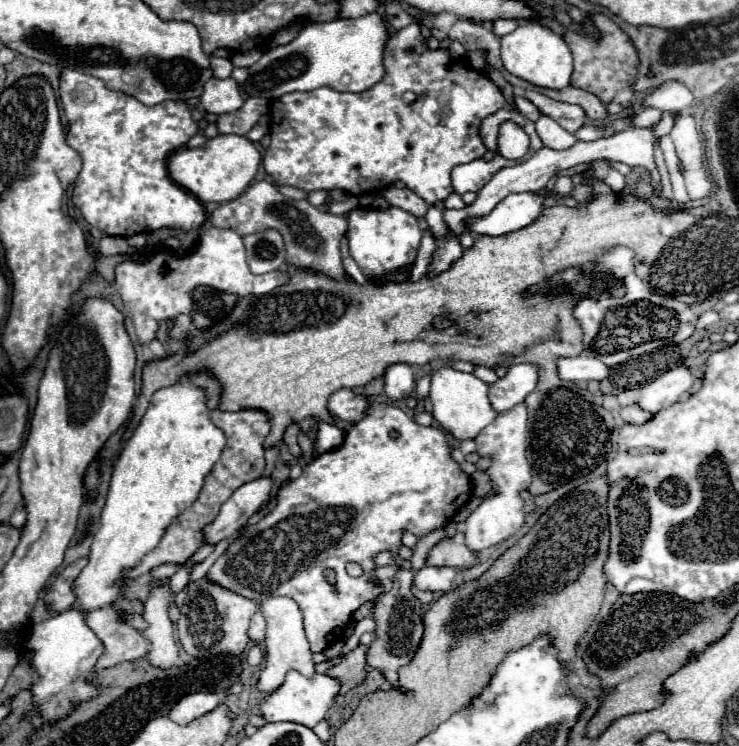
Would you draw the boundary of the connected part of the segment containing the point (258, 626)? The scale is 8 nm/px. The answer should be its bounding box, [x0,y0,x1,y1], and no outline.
[248,612,266,642]

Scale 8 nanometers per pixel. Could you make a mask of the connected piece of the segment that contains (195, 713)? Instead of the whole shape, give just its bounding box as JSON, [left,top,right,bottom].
[168,692,220,724]

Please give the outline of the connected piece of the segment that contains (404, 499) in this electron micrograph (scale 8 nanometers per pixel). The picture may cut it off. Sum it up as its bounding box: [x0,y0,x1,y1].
[208,402,472,652]

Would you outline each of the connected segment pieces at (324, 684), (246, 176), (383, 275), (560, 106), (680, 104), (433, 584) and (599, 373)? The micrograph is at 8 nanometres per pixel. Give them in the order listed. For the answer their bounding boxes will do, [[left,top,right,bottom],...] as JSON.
[[260,670,340,728],[168,134,260,204],[348,206,422,282],[524,90,586,132],[642,80,694,112],[414,568,456,592],[558,356,610,382]]

